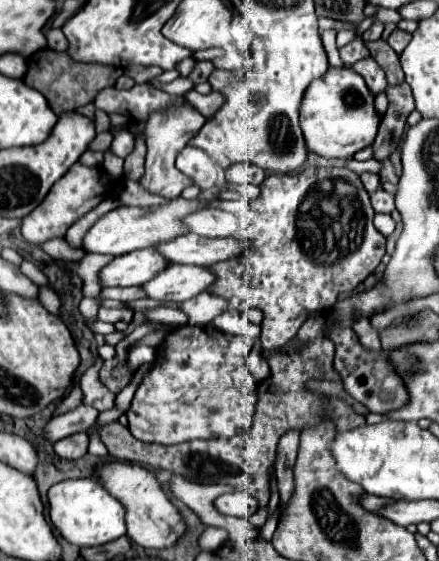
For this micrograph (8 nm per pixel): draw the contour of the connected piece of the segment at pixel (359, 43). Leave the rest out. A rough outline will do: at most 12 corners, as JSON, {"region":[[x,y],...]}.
{"region":[[361,37],[339,49],[343,63],[351,67],[367,57],[369,49]]}

